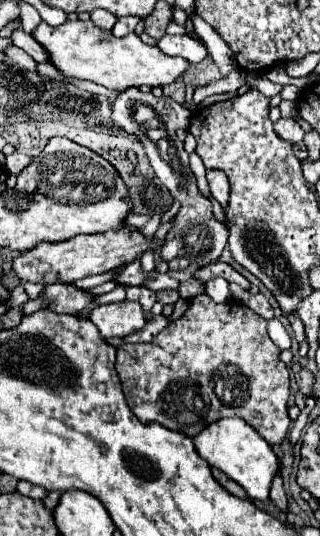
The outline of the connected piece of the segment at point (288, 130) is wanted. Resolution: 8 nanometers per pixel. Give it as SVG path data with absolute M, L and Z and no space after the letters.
M284 117L278 119L274 123L274 131L278 133L278 137L282 137L284 141L290 141L290 143L300 143L304 139L304 131L294 119L284 119Z

